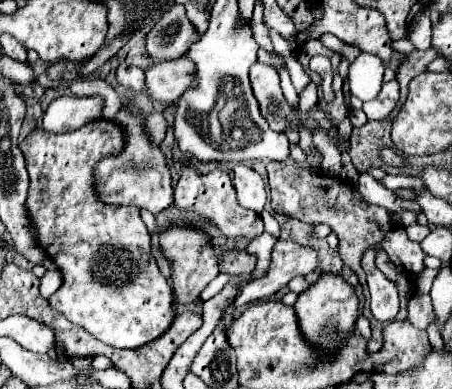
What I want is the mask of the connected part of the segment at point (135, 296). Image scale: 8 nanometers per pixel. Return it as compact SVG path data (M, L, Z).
M99 119L77 131L59 135L37 127L21 143L21 151L31 177L27 199L29 223L37 231L39 247L57 263L63 273L63 285L55 295L49 297L51 307L63 313L71 323L87 329L105 345L135 349L159 339L159 335L171 327L177 311L173 309L173 289L151 257L149 231L141 221L137 207L107 205L101 203L93 193L93 165L107 155L117 155L123 151L121 127L109 119Z

